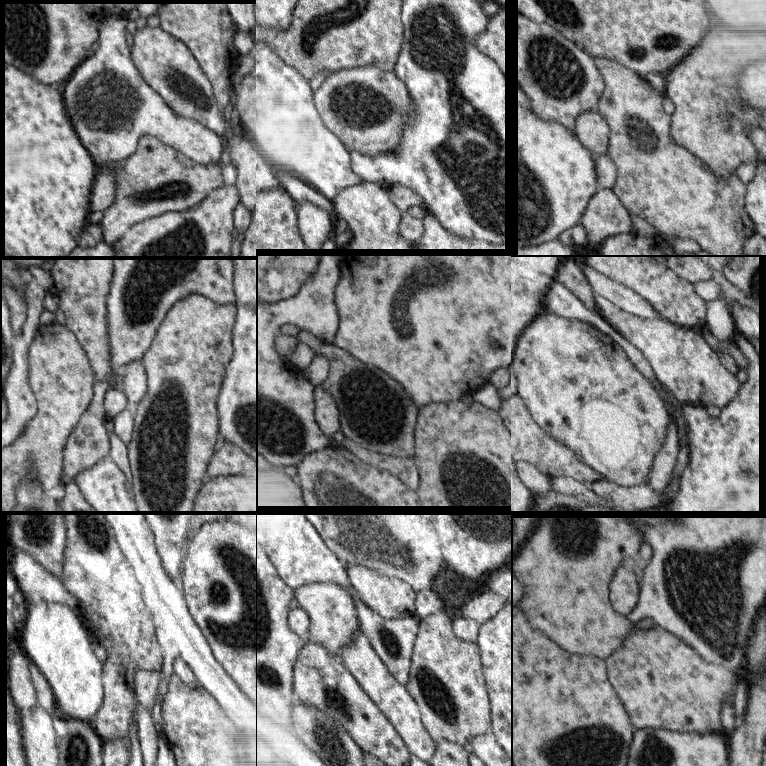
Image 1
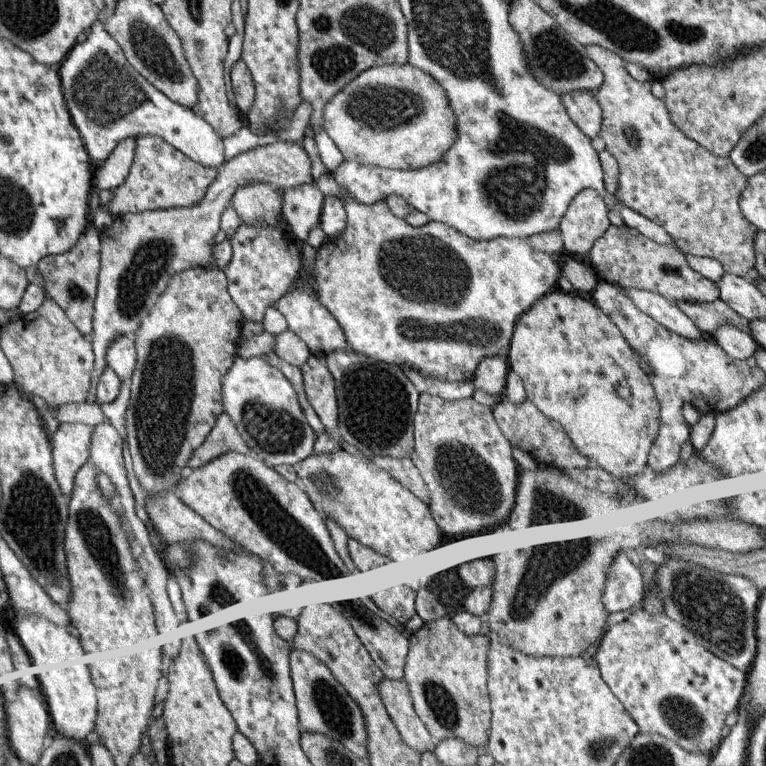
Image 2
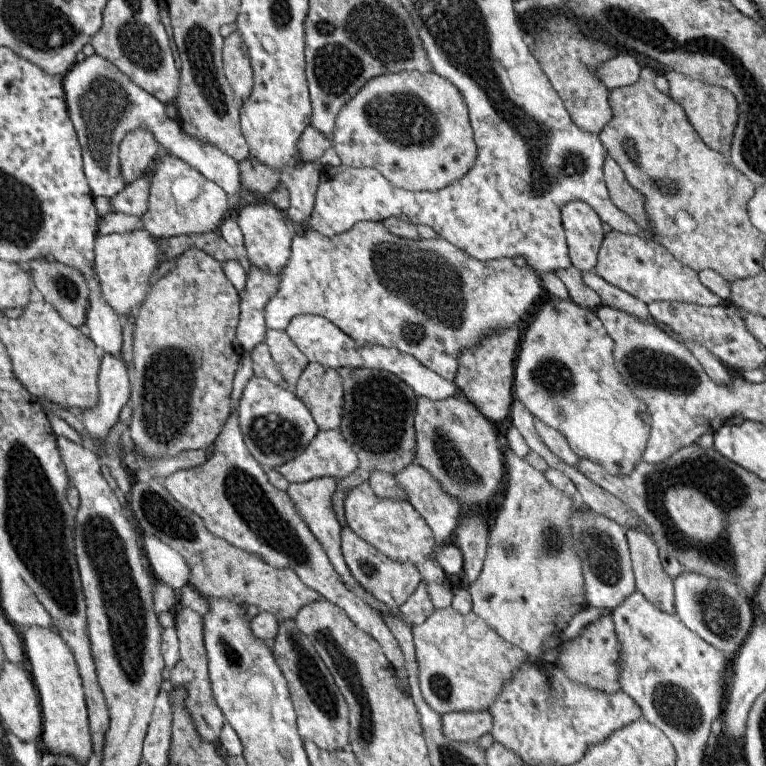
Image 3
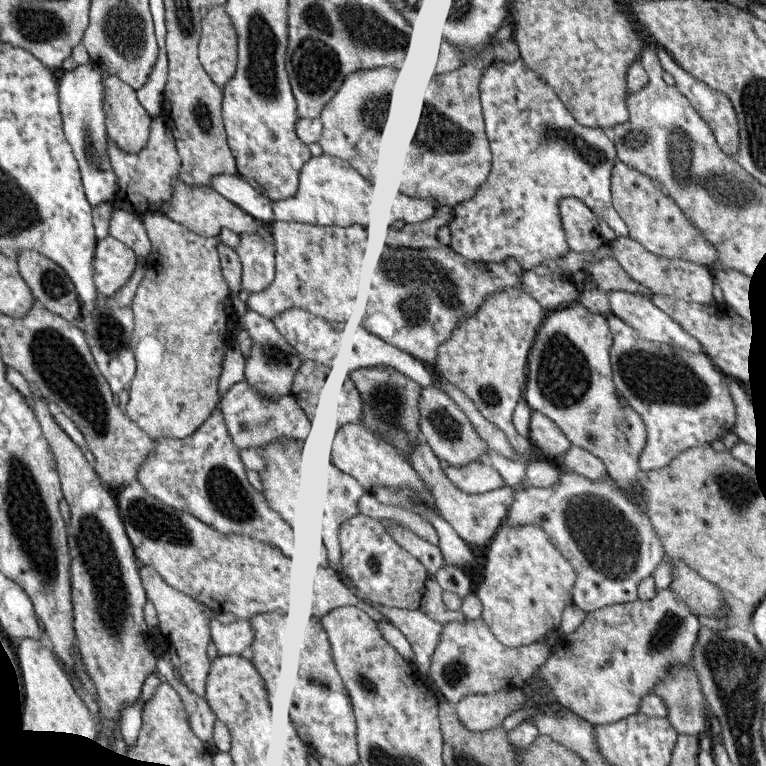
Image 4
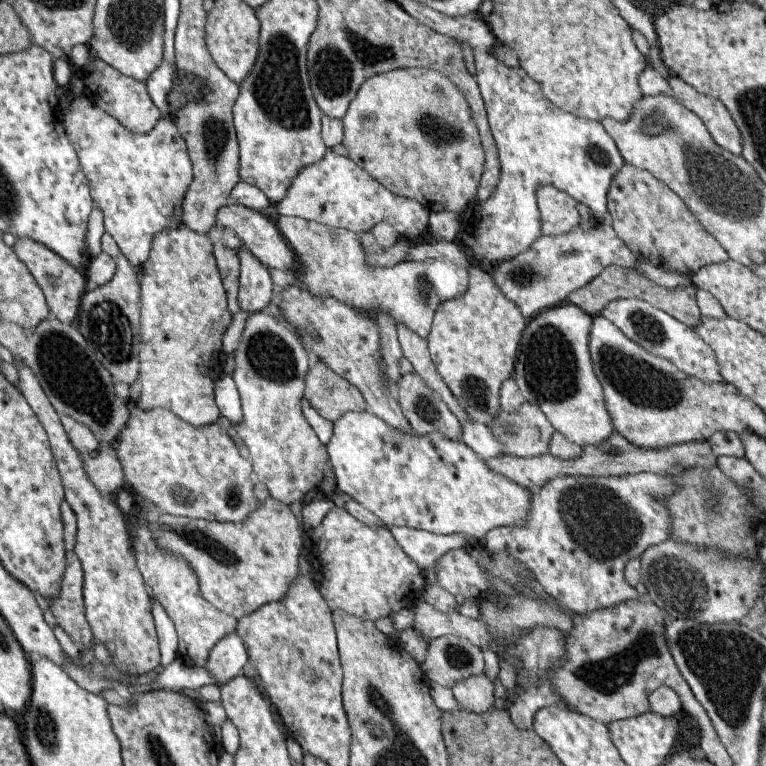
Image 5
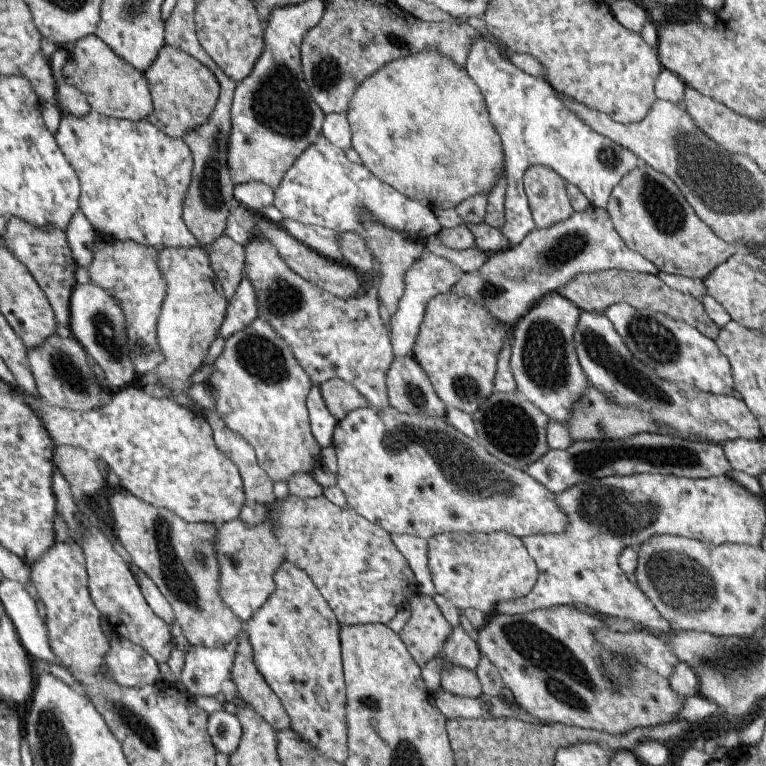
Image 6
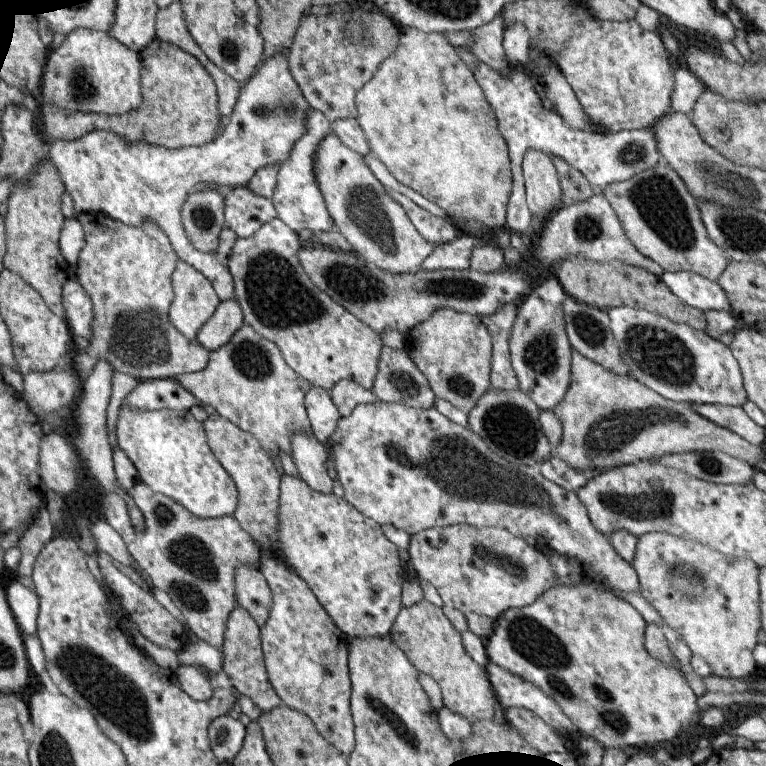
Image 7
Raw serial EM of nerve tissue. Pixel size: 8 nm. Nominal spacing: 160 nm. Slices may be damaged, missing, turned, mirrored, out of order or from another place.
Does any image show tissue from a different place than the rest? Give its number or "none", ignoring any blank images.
none

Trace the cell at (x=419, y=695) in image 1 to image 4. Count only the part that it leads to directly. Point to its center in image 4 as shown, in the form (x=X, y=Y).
(x=468, y=661)

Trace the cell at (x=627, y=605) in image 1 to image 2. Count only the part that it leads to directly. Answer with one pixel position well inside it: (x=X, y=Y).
(x=623, y=588)

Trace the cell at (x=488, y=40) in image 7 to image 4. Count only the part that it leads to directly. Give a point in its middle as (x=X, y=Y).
(x=335, y=25)

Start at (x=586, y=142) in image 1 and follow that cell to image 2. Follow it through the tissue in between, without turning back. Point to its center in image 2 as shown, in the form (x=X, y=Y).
(x=583, y=110)

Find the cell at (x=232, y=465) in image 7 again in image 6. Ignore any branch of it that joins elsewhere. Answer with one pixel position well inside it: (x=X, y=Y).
(x=257, y=487)

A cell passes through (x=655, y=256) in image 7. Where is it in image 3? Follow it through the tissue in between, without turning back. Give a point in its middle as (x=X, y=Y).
(x=629, y=201)

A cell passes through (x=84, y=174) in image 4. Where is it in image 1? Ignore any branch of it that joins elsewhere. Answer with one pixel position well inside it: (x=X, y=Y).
(x=111, y=108)

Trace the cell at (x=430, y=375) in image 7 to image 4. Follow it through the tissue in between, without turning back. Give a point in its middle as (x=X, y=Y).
(x=486, y=357)

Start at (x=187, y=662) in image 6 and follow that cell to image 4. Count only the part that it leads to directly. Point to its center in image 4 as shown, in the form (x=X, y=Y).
(x=229, y=639)

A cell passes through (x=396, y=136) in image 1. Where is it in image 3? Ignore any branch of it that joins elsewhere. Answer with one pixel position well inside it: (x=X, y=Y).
(x=412, y=126)

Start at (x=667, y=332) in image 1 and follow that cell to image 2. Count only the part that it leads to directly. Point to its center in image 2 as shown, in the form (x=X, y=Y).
(x=698, y=373)

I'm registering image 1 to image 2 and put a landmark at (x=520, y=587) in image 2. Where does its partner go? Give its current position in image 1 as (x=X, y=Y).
(x=519, y=584)

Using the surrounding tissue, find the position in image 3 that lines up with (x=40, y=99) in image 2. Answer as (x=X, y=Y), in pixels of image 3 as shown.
(x=43, y=112)

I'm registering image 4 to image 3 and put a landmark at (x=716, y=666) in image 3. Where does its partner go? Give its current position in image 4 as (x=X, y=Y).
(x=725, y=668)

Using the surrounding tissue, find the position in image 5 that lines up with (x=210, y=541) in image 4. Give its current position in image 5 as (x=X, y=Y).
(x=222, y=543)

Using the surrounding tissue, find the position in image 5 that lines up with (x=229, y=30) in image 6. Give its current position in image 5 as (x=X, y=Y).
(x=229, y=30)

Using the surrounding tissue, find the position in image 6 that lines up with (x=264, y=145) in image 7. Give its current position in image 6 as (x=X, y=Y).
(x=264, y=145)

